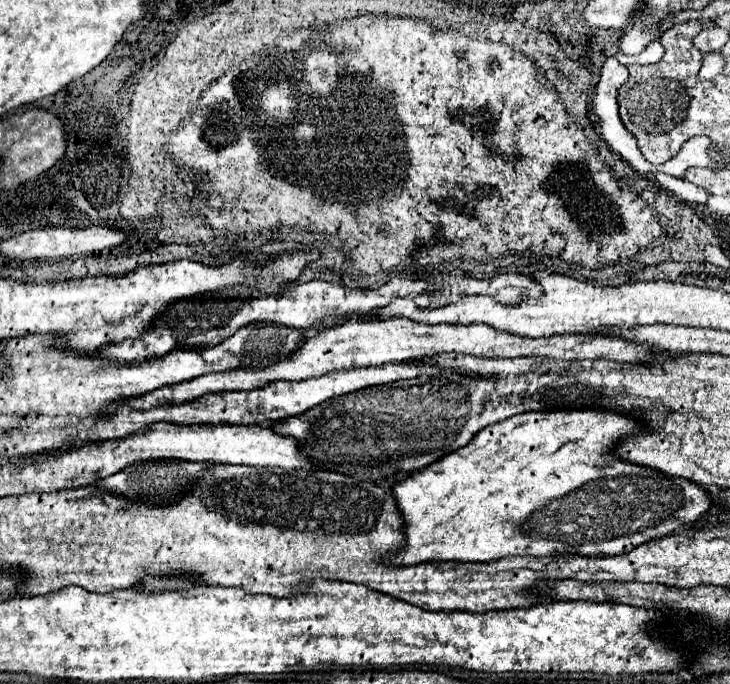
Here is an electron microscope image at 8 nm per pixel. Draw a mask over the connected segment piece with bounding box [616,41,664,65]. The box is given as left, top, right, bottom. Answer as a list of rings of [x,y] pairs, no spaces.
[[[654,41],[654,43],[650,43],[640,55],[624,55],[622,51],[618,51],[616,53],[616,59],[620,61],[620,63],[624,63],[624,65],[628,65],[628,63],[656,63],[660,57],[664,55],[664,49],[662,49],[662,45],[658,43],[658,41]]]

